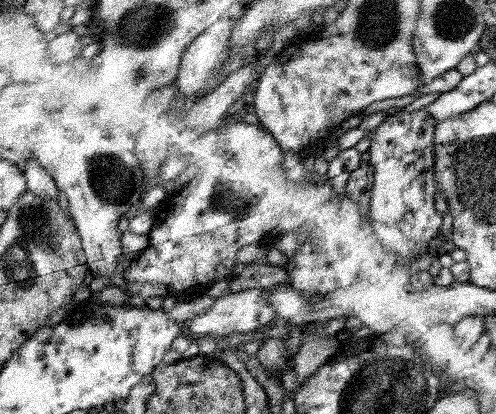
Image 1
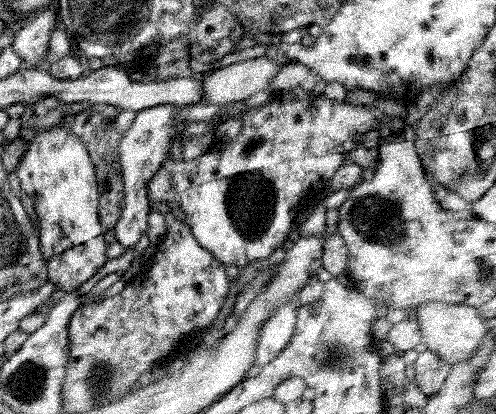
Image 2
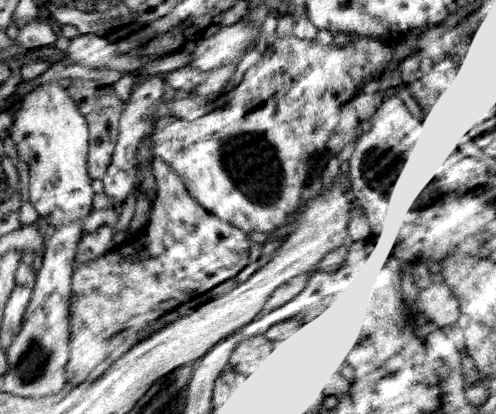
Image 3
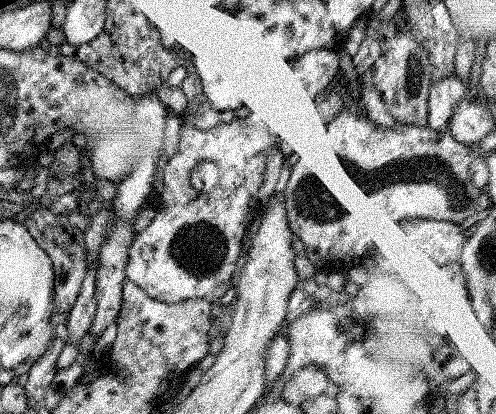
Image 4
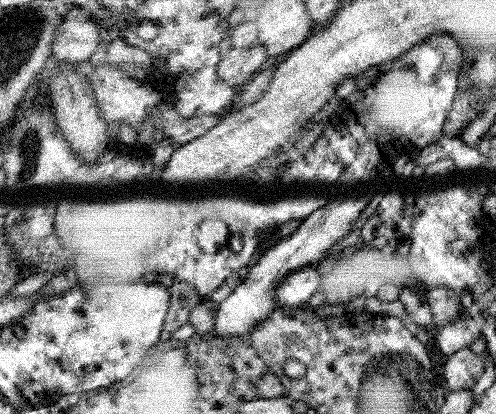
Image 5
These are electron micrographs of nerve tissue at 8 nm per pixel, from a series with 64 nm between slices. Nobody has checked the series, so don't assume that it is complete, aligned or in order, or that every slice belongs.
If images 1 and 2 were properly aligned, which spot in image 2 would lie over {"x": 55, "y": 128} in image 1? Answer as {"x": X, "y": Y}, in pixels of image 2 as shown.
{"x": 430, "y": 260}

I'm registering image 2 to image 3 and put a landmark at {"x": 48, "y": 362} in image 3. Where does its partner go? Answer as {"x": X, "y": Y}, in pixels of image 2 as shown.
{"x": 43, "y": 381}

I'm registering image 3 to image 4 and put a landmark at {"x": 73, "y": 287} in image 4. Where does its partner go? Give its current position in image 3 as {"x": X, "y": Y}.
{"x": 103, "y": 155}

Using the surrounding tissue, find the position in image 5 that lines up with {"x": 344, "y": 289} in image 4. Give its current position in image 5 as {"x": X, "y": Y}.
{"x": 142, "y": 126}

